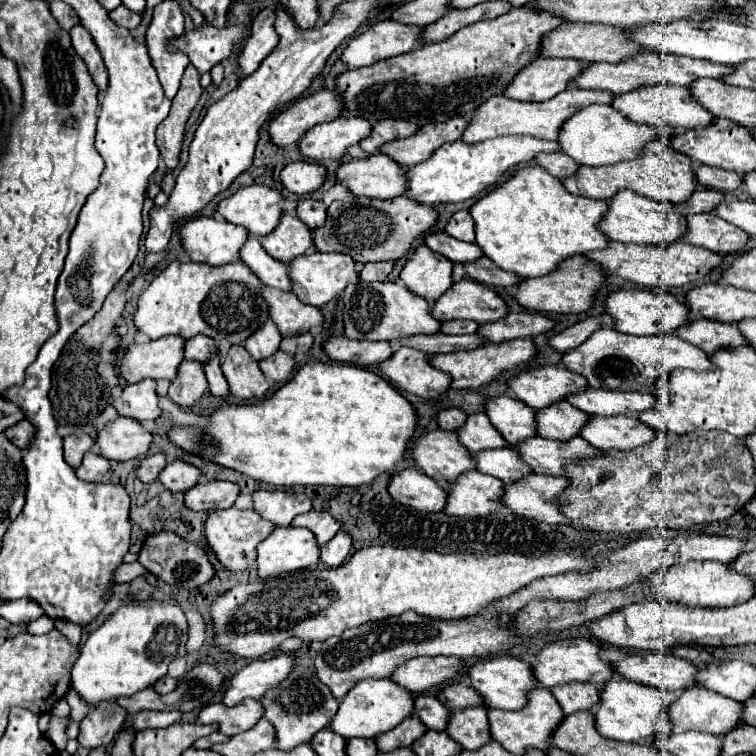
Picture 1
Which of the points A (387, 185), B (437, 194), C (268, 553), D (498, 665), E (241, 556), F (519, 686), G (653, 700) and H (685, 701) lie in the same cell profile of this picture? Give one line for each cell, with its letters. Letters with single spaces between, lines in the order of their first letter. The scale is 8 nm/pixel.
A
B
C
D F
E
G
H

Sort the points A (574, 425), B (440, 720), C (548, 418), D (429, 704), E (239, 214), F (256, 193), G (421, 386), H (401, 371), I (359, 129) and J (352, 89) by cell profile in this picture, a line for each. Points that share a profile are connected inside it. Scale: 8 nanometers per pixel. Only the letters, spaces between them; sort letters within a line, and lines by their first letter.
A C
B D
E F
G H
I
J

